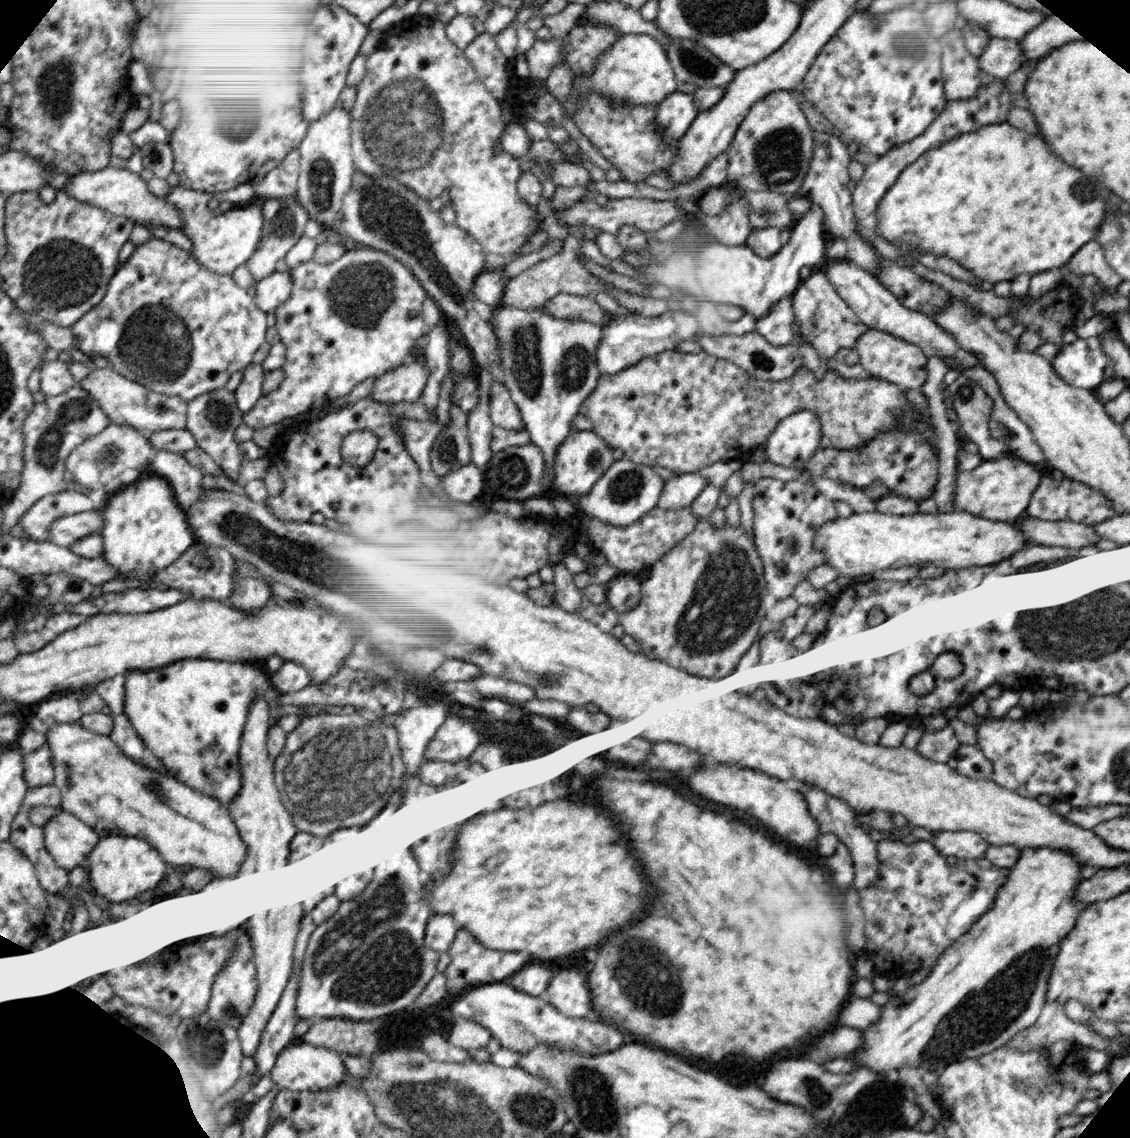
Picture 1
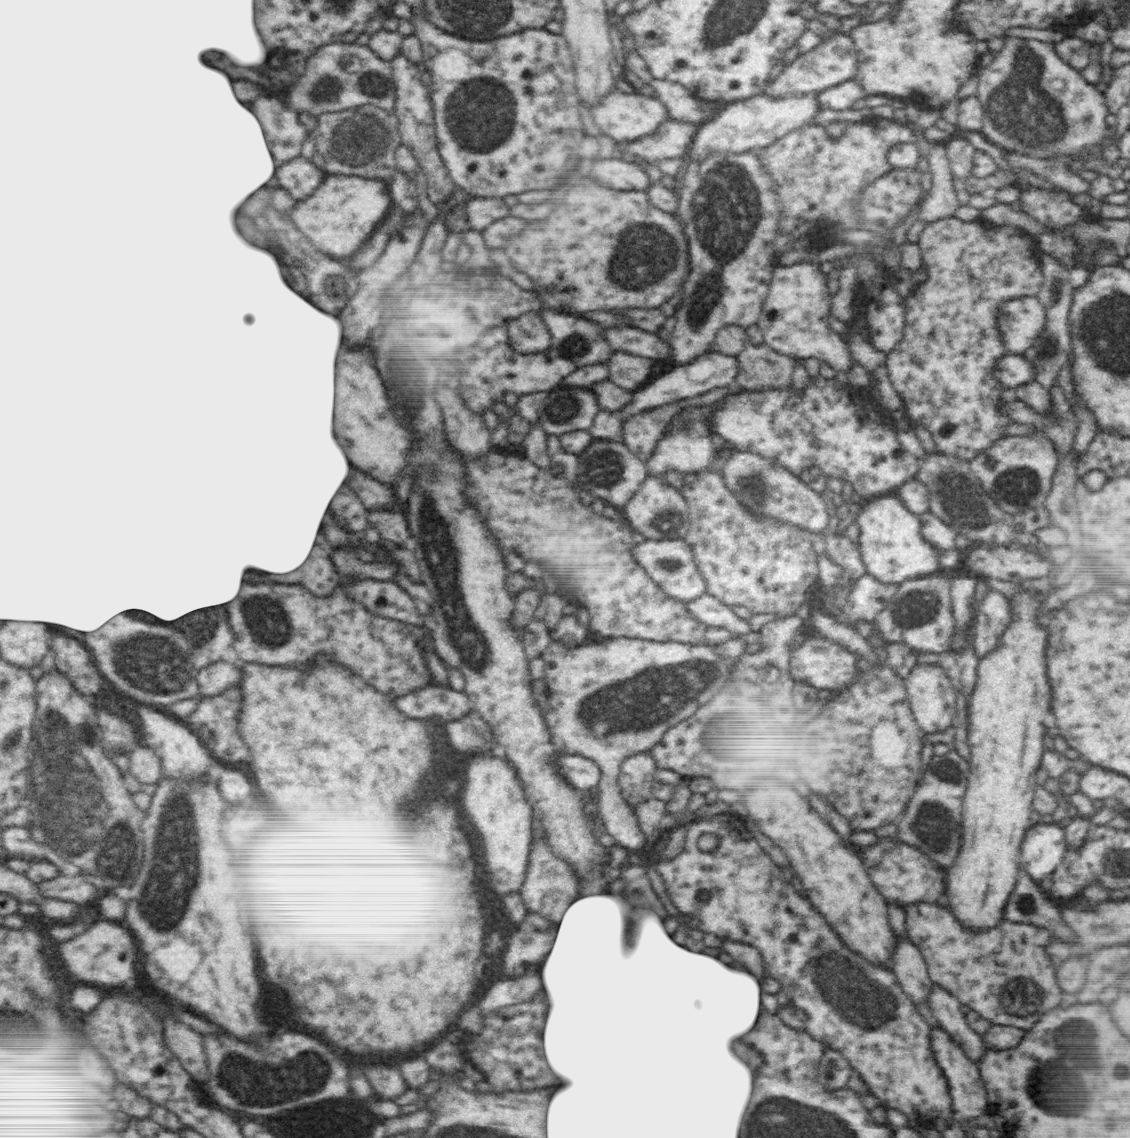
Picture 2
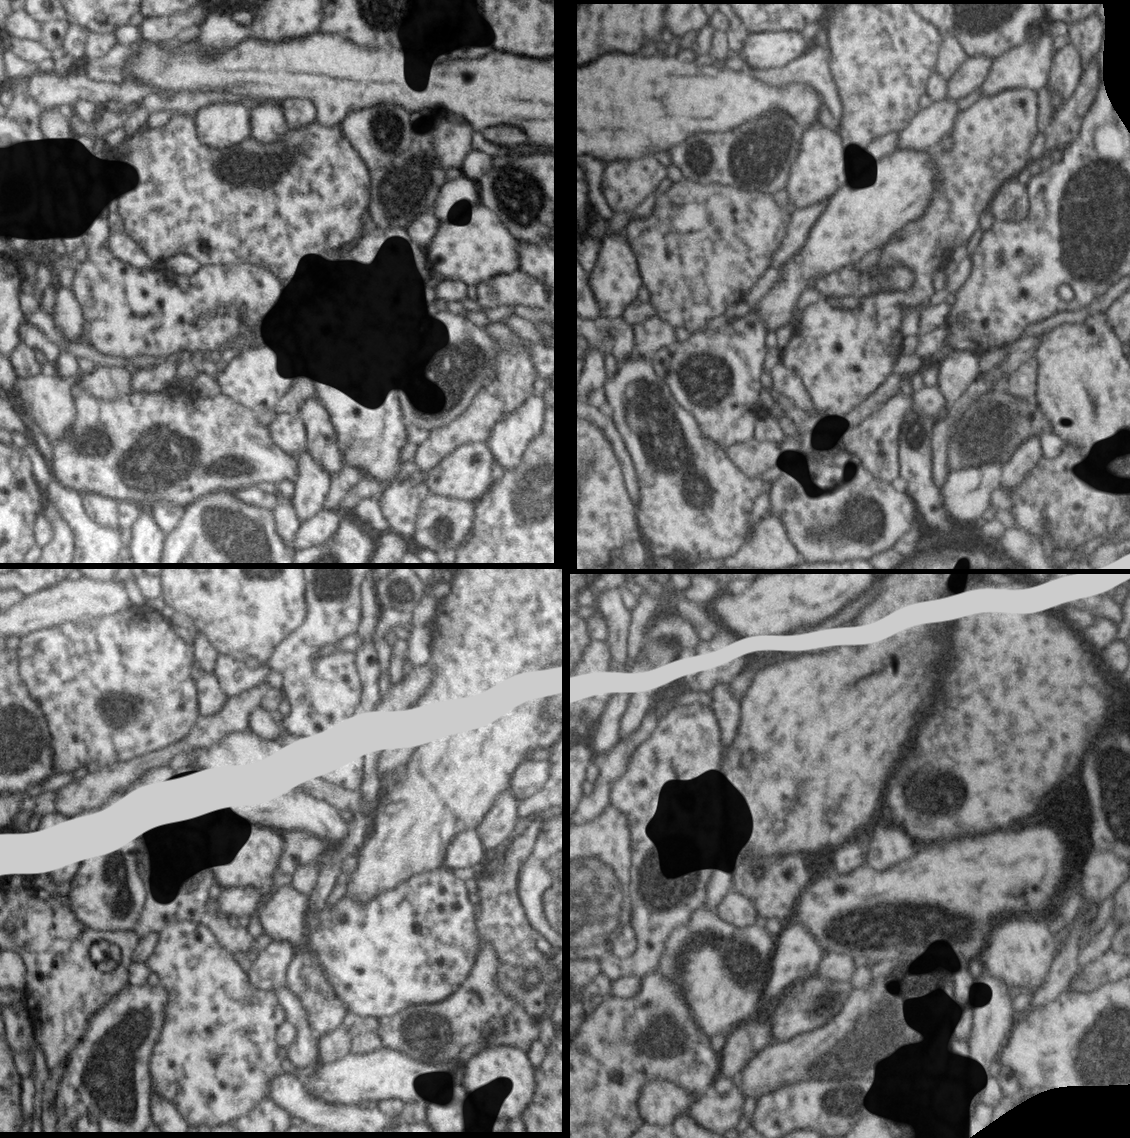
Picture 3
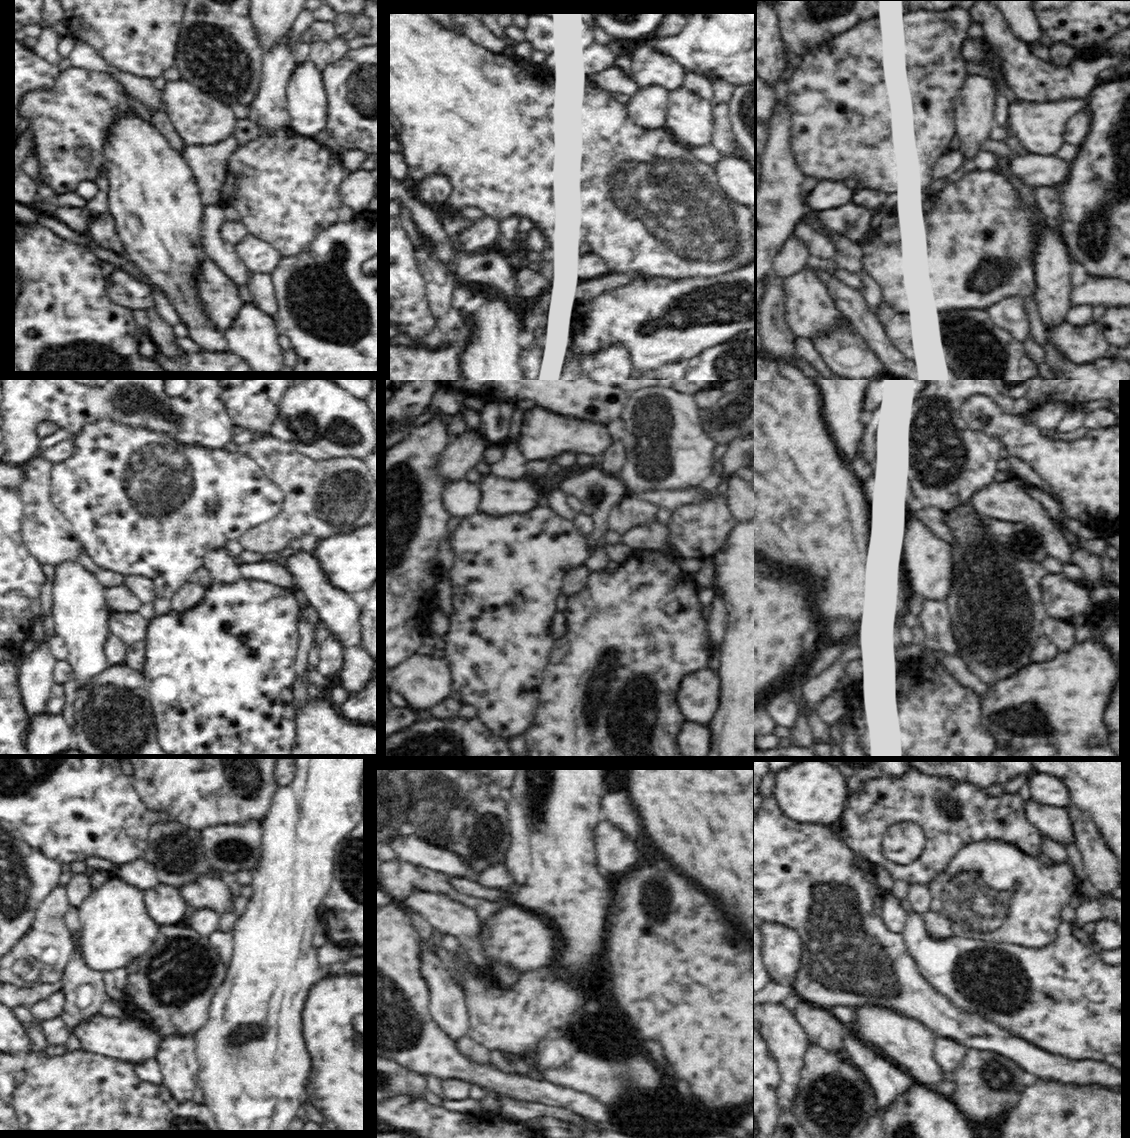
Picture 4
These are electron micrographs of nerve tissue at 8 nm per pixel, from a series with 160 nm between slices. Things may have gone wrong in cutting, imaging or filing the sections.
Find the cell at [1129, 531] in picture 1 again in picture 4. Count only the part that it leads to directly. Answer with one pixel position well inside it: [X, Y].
[263, 294]

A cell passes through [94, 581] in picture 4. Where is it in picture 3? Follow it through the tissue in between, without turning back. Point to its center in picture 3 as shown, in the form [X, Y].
[383, 1074]

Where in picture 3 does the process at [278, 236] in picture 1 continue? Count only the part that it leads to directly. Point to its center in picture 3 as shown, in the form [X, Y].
[101, 507]

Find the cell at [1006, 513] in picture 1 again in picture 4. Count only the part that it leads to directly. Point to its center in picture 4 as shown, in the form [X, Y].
[200, 122]

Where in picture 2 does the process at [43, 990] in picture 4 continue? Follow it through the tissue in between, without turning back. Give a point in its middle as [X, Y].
[714, 613]

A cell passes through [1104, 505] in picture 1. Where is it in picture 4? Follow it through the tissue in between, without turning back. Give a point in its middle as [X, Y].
[286, 190]

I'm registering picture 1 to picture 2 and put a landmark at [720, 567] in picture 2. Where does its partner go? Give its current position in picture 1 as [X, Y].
[656, 438]

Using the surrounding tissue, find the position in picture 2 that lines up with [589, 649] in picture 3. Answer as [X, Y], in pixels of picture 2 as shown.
[477, 575]

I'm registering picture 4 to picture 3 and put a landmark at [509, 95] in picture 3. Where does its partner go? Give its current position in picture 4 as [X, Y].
[266, 980]

